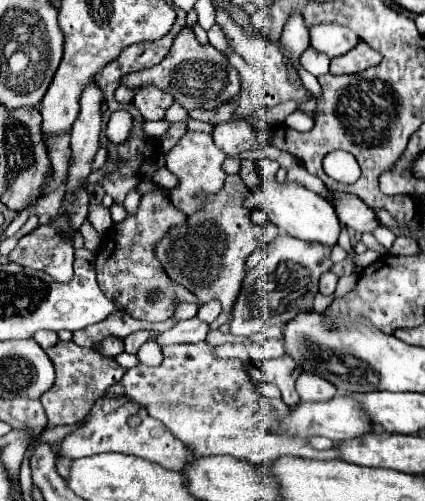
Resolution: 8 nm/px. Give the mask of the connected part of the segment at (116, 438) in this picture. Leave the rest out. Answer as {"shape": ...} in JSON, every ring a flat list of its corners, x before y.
{"shape":[[100,398,84,420,86,424,82,428,68,434,60,444,54,446,56,452,68,458,84,458,100,452,120,452,152,460,176,472,186,470,186,466,196,460,192,450,184,450,184,444,174,438,174,434,162,422,154,420,142,406,136,406,136,402,128,402,126,398]]}

